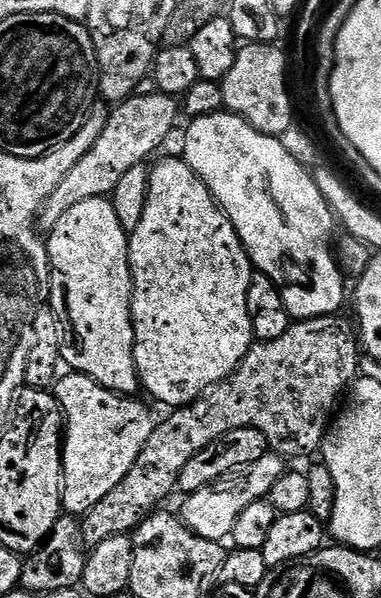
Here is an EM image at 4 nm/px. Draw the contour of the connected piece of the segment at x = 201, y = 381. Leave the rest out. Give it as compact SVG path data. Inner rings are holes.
M179 155L168 156L165 160L158 161L156 165L154 163L151 165L142 218L136 229L131 232L128 242L128 261L132 267L132 325L136 335L134 358L136 359L136 372L140 375L140 383L145 393L148 391L154 399L169 404L169 409L183 408L185 404L194 403L202 393L213 388L221 380L225 380L241 364L245 354L252 349L254 337L250 314L246 310L246 294L250 290L254 265L228 215L217 204L210 190L196 177L196 171Z

